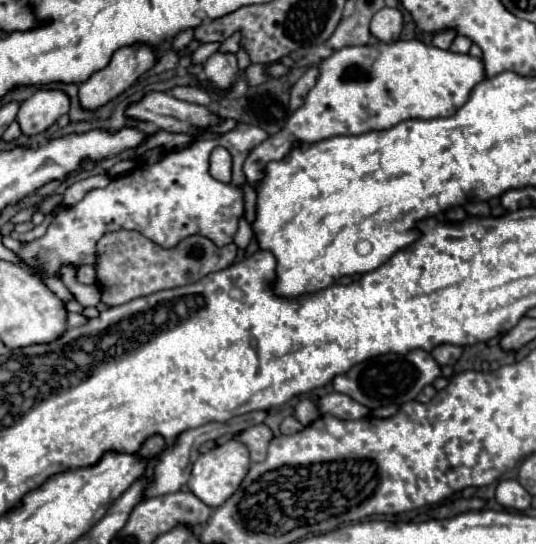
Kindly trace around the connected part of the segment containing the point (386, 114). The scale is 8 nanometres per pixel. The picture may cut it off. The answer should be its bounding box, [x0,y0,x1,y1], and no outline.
[244,39,484,185]

